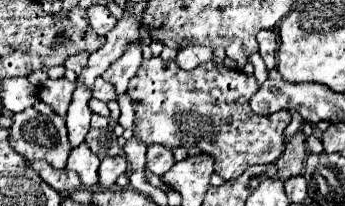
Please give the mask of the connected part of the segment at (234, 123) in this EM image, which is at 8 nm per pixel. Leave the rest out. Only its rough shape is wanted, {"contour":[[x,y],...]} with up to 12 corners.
{"contour":[[144,60],[128,84],[146,168],[198,146],[216,174],[276,162],[290,112],[252,112],[254,76]]}

